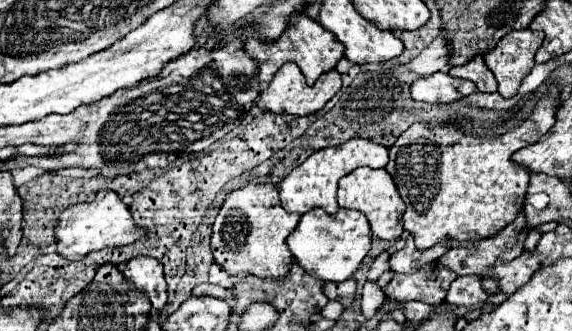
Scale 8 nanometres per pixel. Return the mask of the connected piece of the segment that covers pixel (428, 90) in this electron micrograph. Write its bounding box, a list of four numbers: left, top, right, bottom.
[412,73,476,103]

